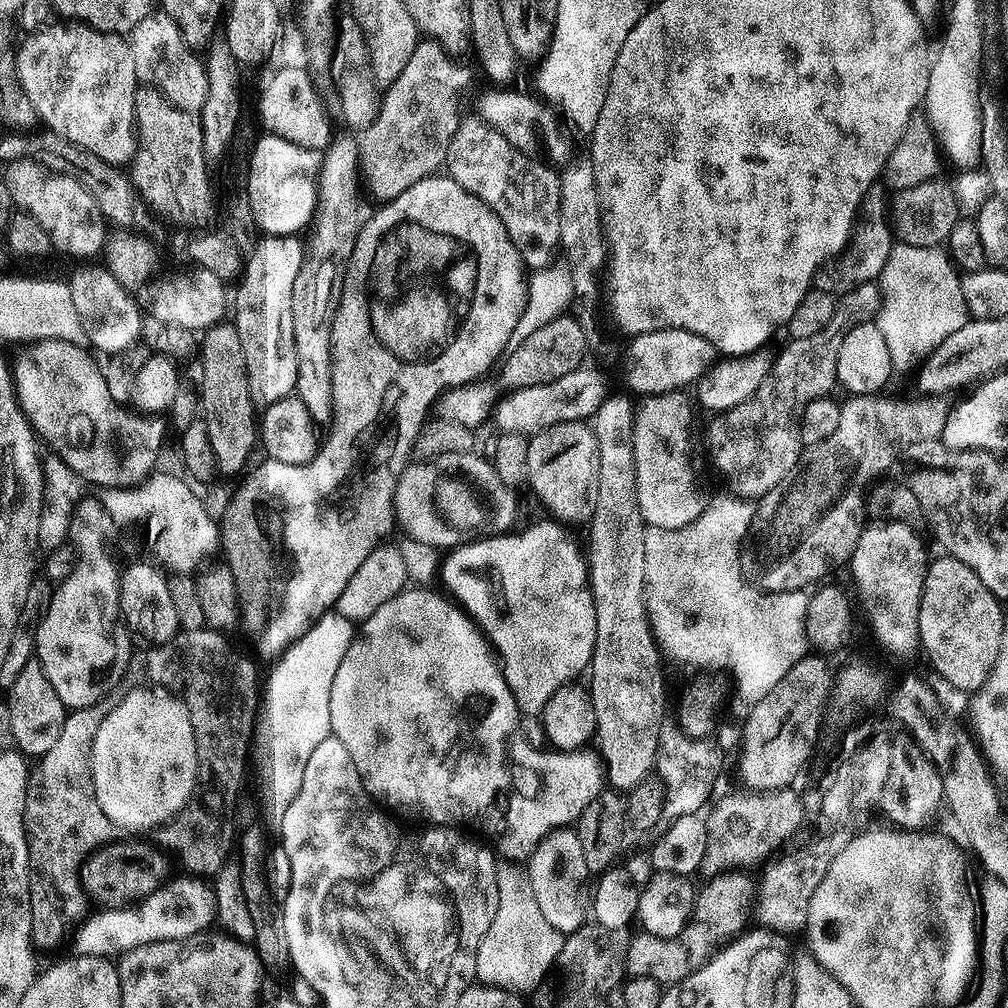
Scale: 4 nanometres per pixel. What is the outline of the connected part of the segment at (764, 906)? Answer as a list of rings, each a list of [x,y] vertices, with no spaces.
[[[832,832],[824,835],[817,844],[808,844],[805,848],[798,849],[793,856],[781,855],[779,857],[781,860],[777,864],[769,863],[763,869],[764,877],[758,880],[758,891],[754,897],[754,920],[756,918],[760,923],[757,925],[773,934],[803,933],[808,923],[810,898],[814,898],[814,890],[818,890],[818,882],[826,878],[826,870],[830,870],[832,859],[842,854],[849,839],[849,833]]]

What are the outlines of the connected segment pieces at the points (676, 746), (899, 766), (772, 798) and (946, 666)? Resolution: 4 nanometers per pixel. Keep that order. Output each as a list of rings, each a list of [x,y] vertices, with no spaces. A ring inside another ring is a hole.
[[[666,722],[660,728],[660,741],[656,751],[655,775],[664,784],[666,798],[662,810],[662,821],[665,825],[673,824],[686,814],[697,814],[704,803],[709,803],[708,795],[720,776],[720,767],[724,764],[721,745],[711,740],[695,740],[687,736],[678,725]]]
[[[908,740],[893,745],[887,781],[876,796],[876,804],[895,827],[920,830],[929,825],[926,823],[937,812],[939,804],[941,807],[943,803],[944,780],[931,758],[918,750],[915,741]]]
[[[791,787],[775,788],[773,792],[740,790],[737,796],[724,796],[716,805],[713,803],[712,813],[706,816],[706,854],[699,875],[713,878],[724,872],[752,870],[748,868],[763,865],[771,852],[779,853],[779,848],[799,830],[804,820],[804,804],[792,791]]]
[[[940,554],[928,566],[924,579],[922,602],[918,610],[918,628],[920,630],[920,648],[928,655],[937,677],[947,680],[951,685],[966,693],[976,692],[986,682],[994,662],[998,658],[998,646],[1002,646],[1002,630],[1006,627],[1001,601],[994,593],[982,586],[982,578],[953,556]]]

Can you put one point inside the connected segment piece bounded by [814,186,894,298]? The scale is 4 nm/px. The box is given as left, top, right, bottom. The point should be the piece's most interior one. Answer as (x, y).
(861, 261)

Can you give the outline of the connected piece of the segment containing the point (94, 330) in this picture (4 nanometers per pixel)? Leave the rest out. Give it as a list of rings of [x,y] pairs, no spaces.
[[[99,267],[78,269],[72,280],[67,281],[67,286],[70,298],[74,300],[74,310],[78,310],[78,318],[82,322],[85,341],[97,353],[111,354],[121,352],[141,339],[139,317],[141,318],[142,311],[133,293],[123,288],[108,273],[107,267]]]

